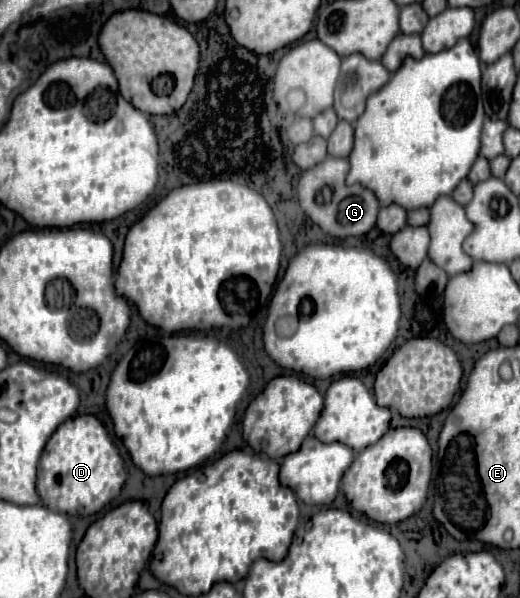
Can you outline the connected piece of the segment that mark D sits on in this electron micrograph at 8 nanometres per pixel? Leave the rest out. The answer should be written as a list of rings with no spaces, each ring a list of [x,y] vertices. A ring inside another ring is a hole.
[[[79,414],[65,420],[47,440],[41,464],[37,472],[41,502],[49,510],[65,512],[69,516],[91,516],[99,512],[121,492],[127,478],[119,450],[107,436],[105,426],[91,414]]]

